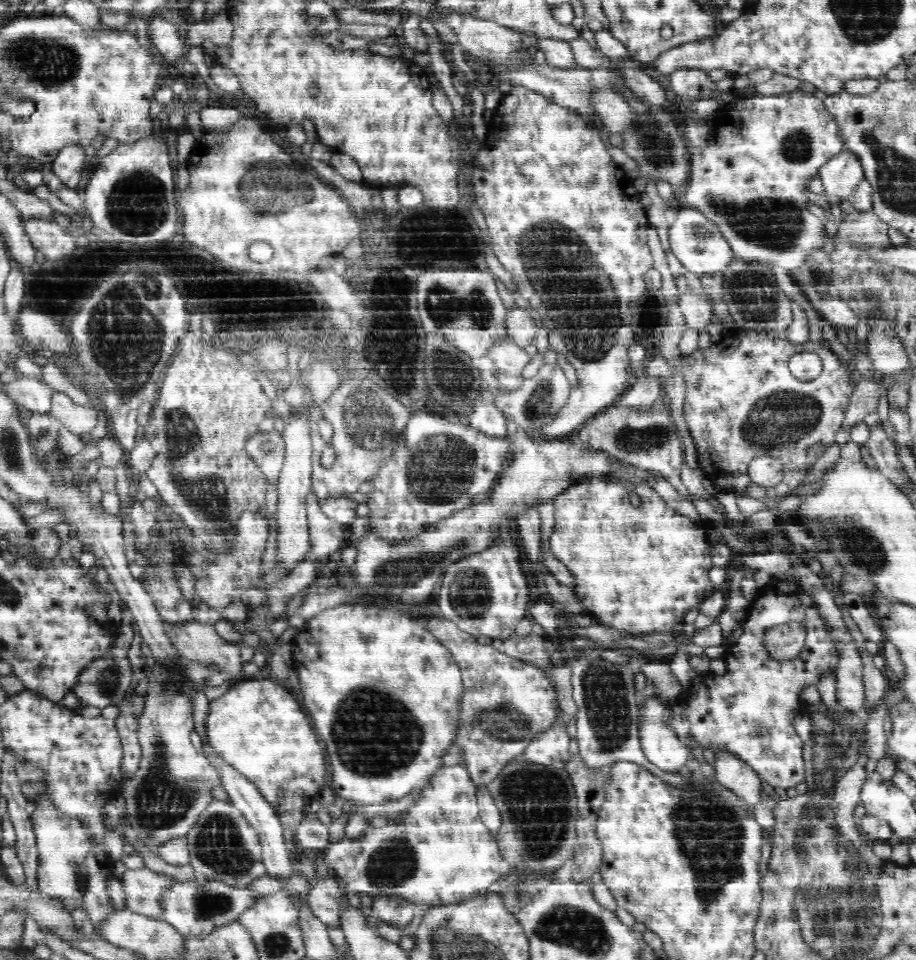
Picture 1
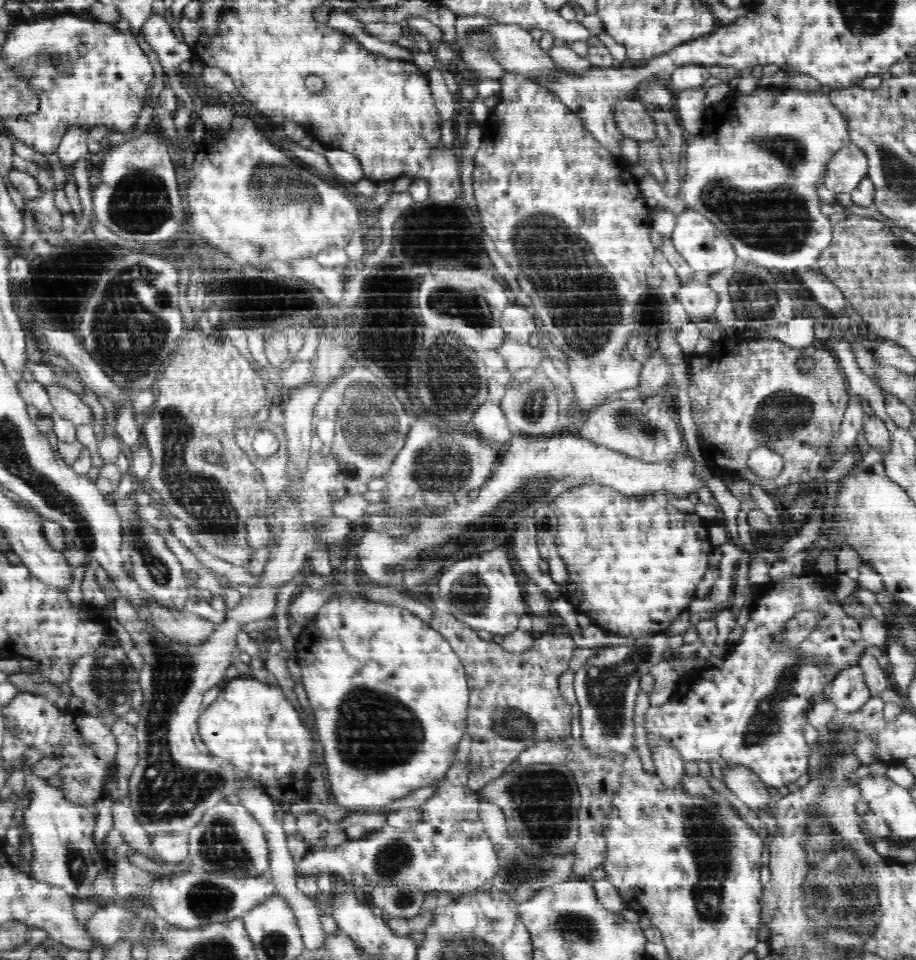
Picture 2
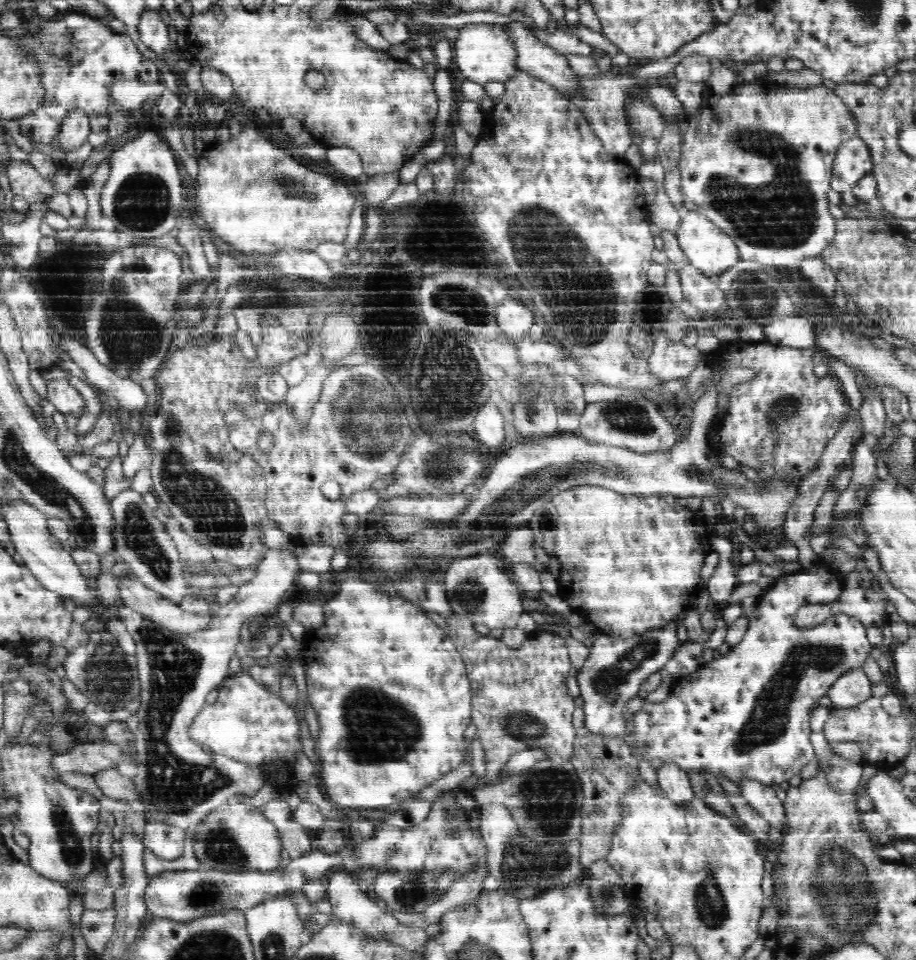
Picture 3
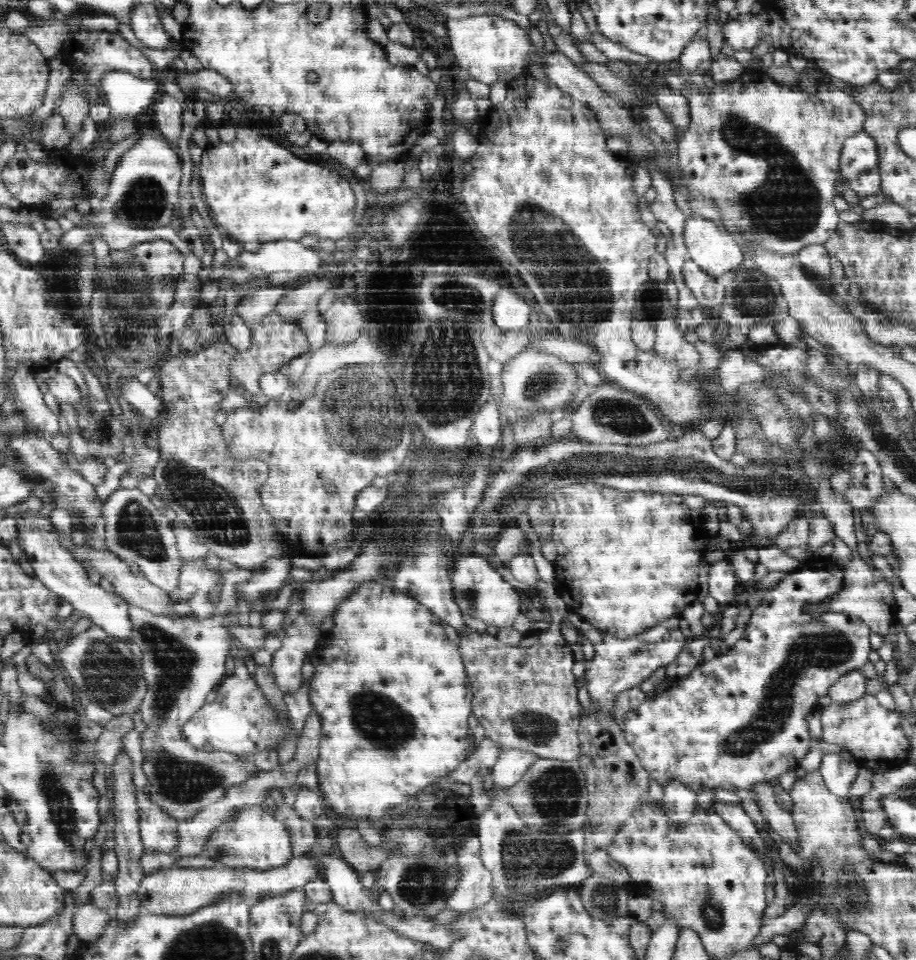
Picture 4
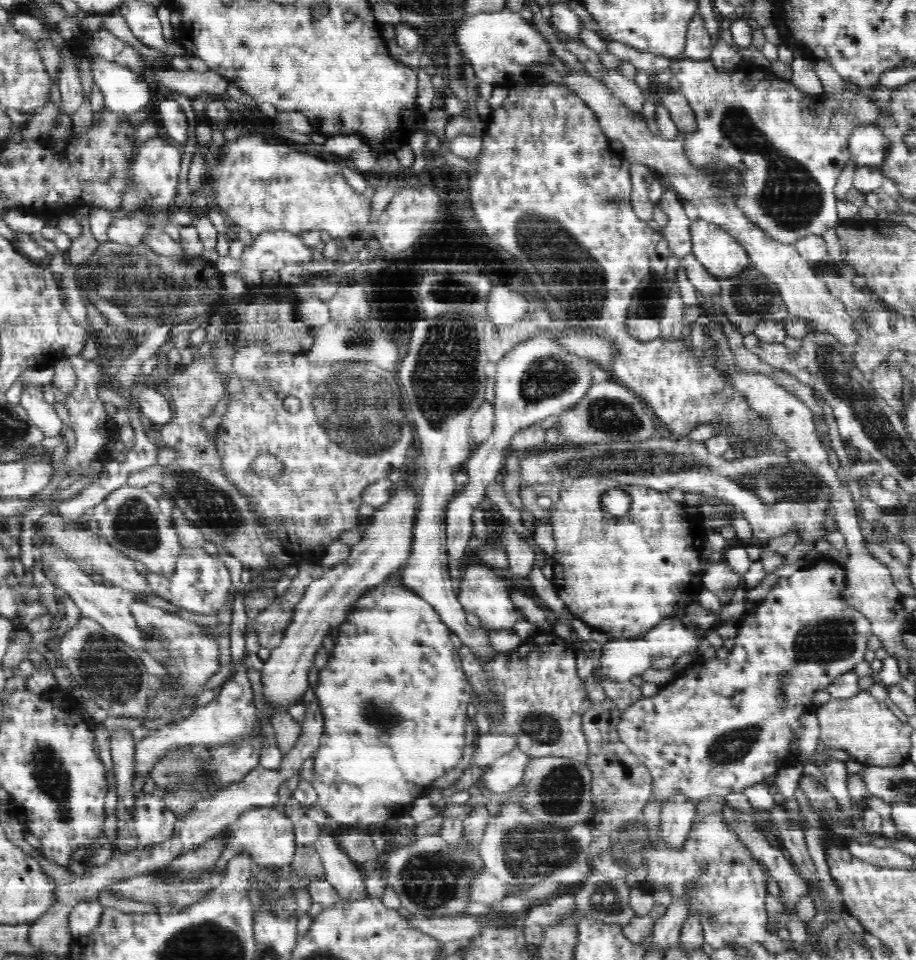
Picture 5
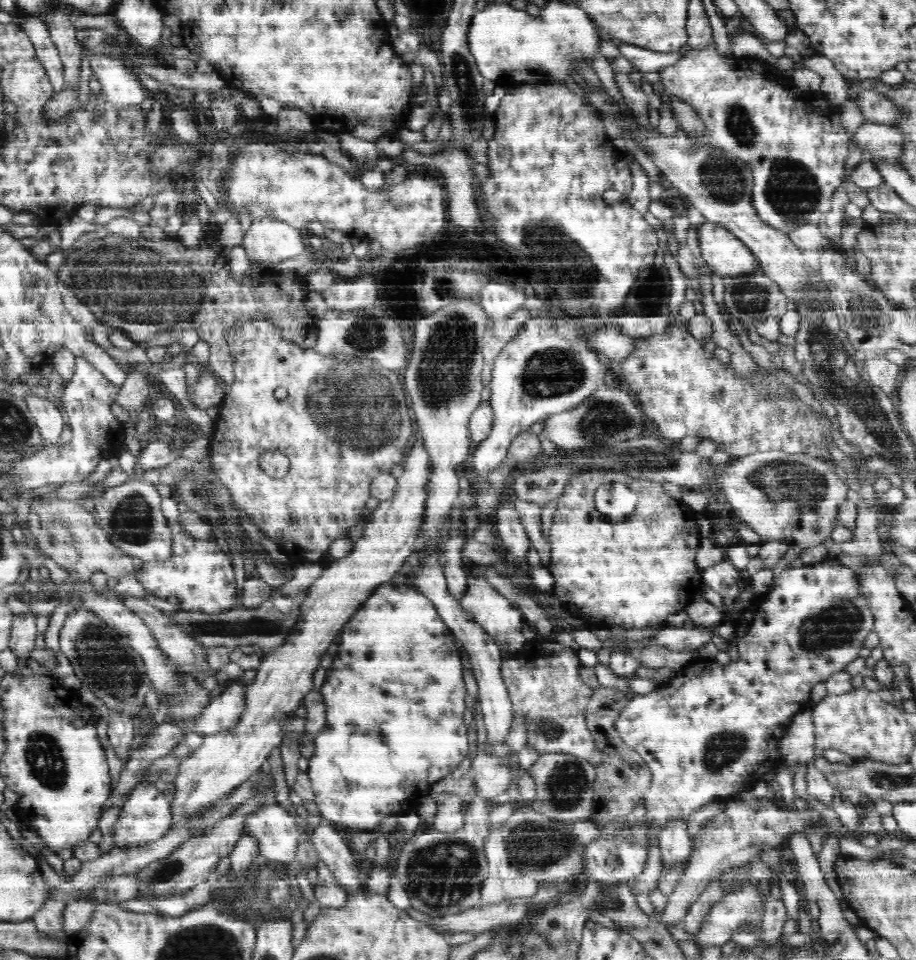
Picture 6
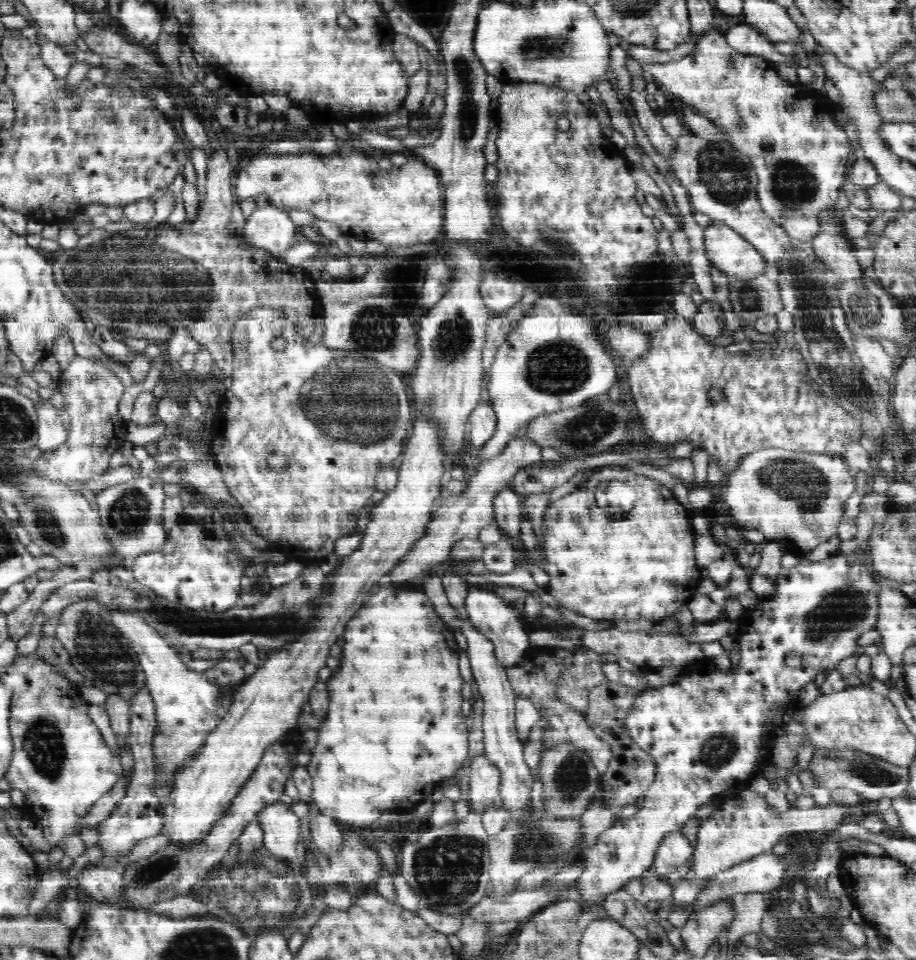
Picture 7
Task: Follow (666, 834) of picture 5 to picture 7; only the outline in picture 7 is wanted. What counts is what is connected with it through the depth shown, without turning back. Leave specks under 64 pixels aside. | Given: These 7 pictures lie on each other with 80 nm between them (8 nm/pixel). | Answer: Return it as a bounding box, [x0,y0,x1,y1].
[653,830,693,878]

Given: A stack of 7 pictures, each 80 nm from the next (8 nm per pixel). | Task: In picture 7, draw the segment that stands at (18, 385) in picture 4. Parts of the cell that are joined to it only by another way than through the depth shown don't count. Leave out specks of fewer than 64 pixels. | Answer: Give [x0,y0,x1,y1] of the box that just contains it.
[35,401,69,454]

